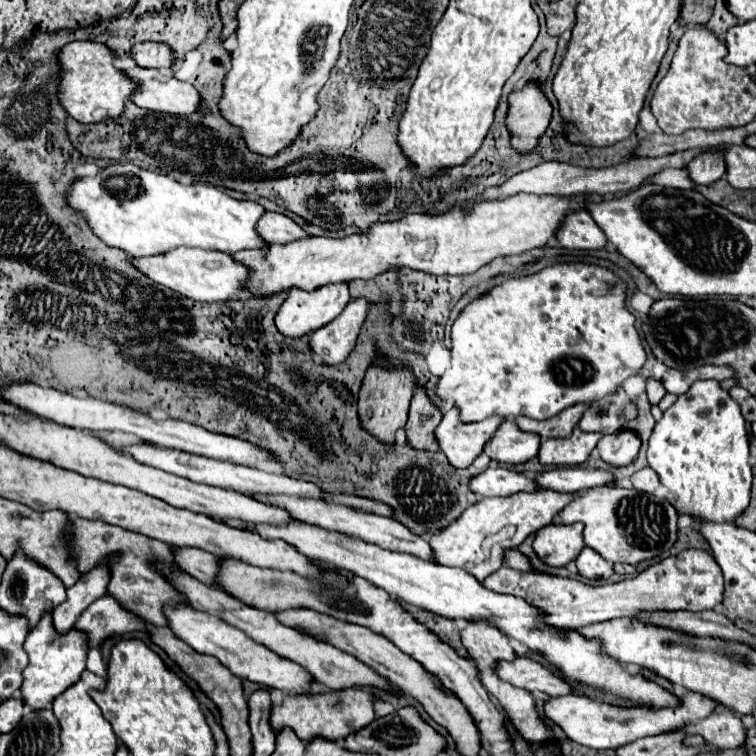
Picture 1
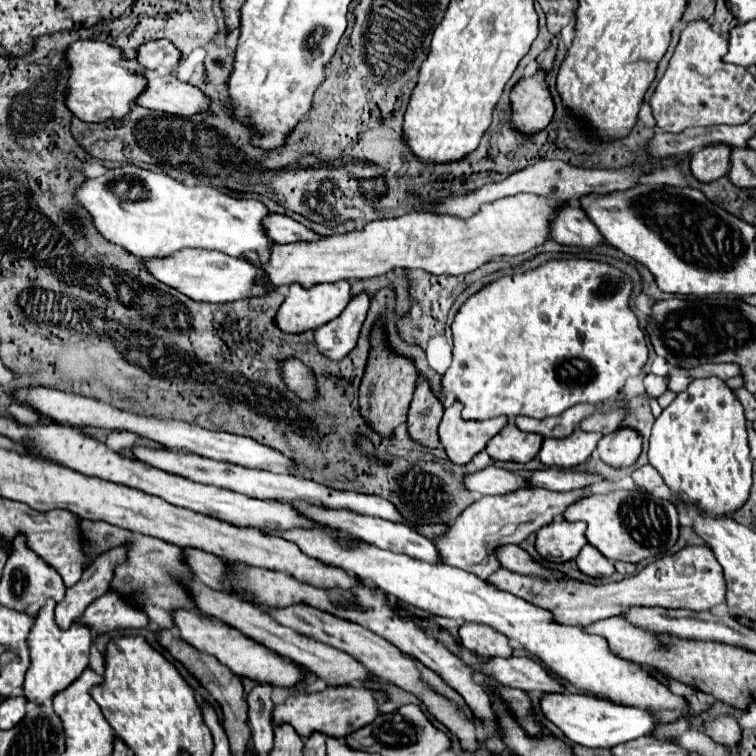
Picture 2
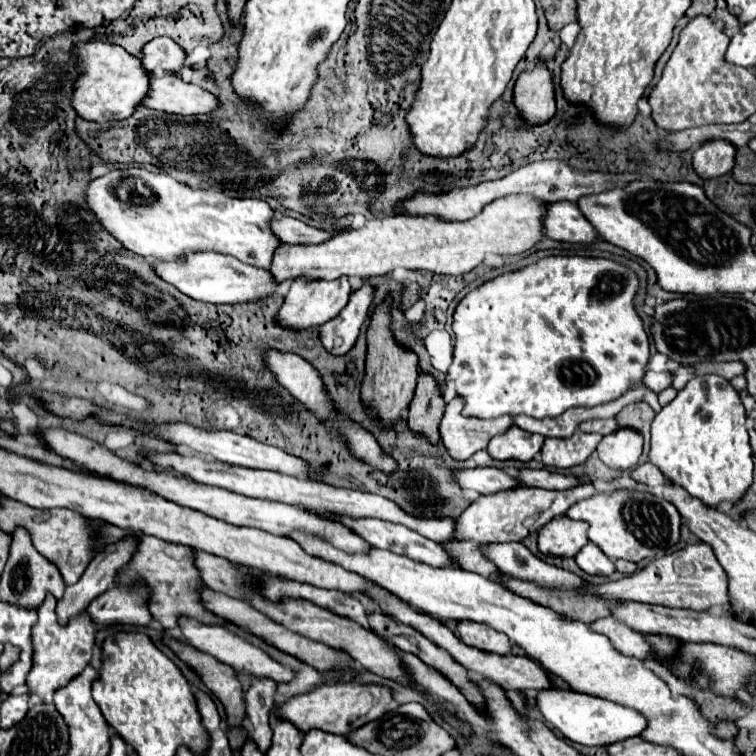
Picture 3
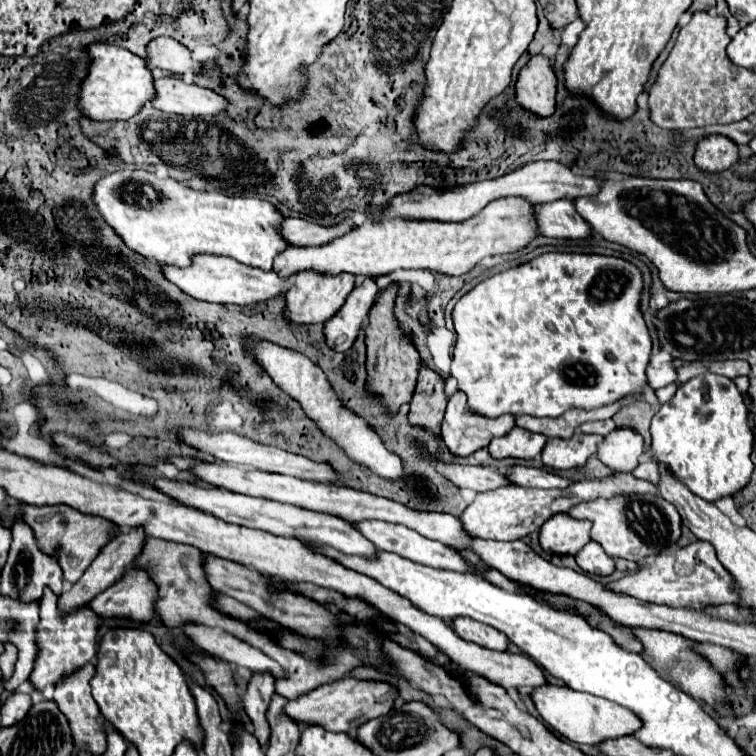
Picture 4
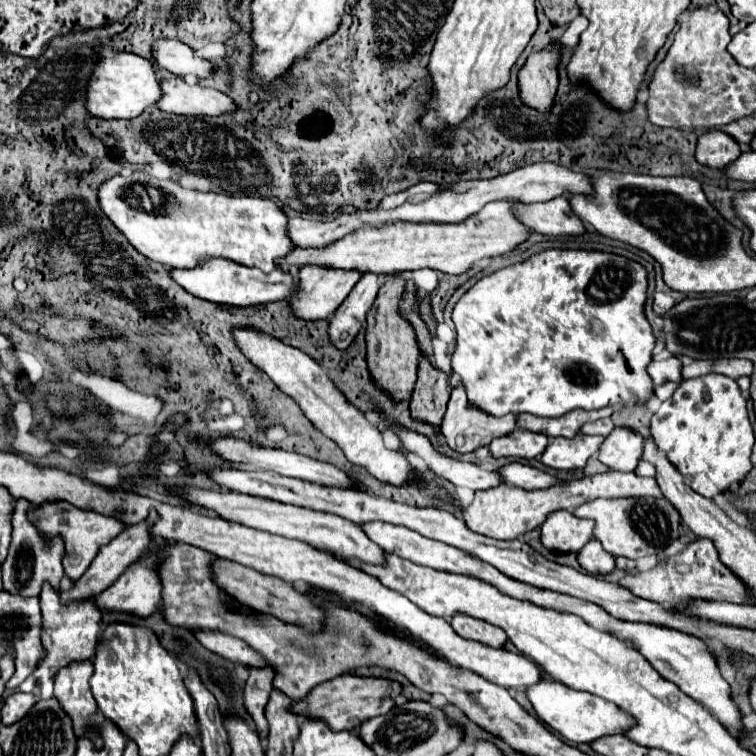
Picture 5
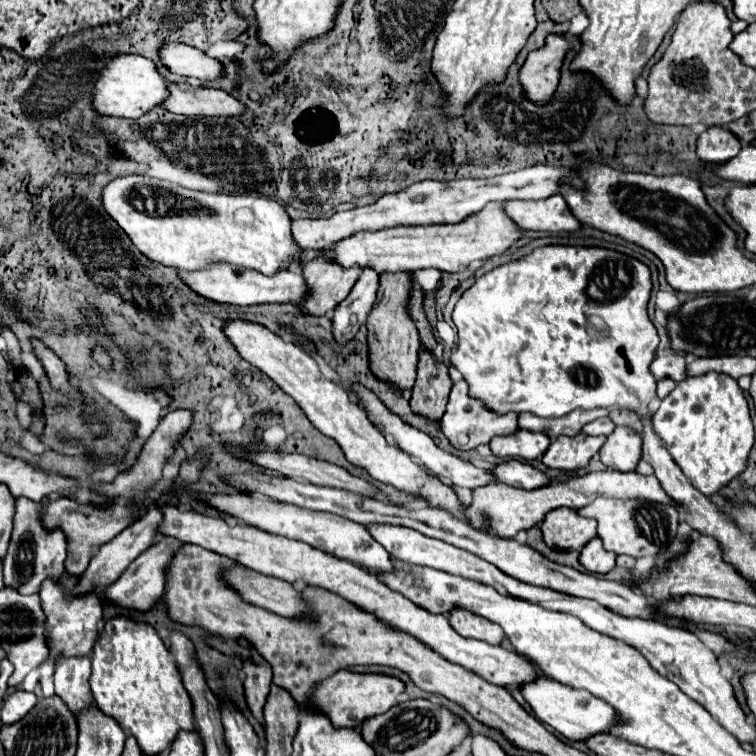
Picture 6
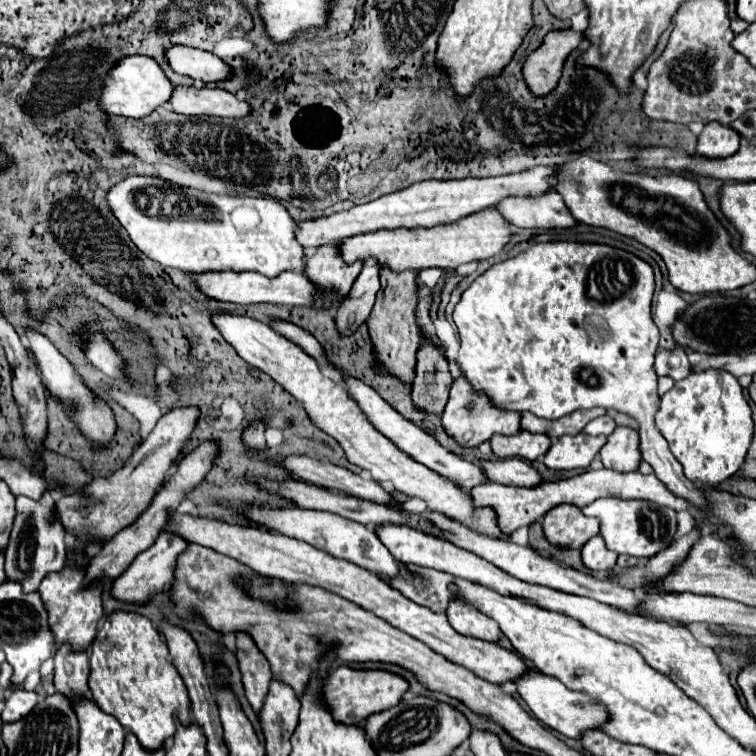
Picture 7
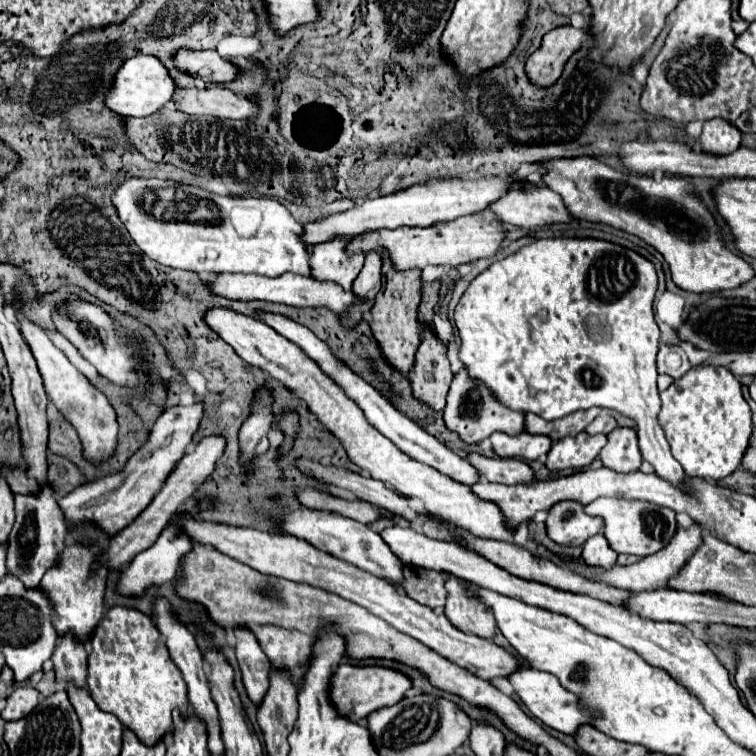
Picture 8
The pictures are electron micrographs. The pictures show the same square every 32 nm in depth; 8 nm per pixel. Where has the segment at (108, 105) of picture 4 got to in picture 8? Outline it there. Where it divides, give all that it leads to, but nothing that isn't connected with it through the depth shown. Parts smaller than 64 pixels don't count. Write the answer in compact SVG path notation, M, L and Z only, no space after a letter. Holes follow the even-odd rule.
M140 54L140 56L132 56L132 58L124 60L124 64L118 68L112 88L108 88L108 96L106 96L104 104L118 116L142 118L142 116L150 116L152 112L158 112L158 108L168 104L172 100L172 96L176 94L176 90L178 88L174 86L172 78L168 76L166 68L162 66L162 62L156 60L156 56Z

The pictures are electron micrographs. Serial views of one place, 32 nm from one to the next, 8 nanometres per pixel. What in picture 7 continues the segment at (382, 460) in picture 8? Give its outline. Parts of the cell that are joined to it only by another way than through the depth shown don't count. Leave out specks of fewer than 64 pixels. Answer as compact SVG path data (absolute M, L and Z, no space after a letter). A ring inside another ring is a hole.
M216 314L214 324L222 332L222 336L236 348L240 358L244 358L254 368L260 368L262 372L266 372L288 394L292 394L298 402L302 402L312 424L318 426L328 436L332 436L346 452L346 458L352 464L360 466L362 470L368 470L376 482L390 484L398 492L422 498L430 510L444 512L450 518L472 528L474 532L504 538L500 528L496 528L496 514L490 508L474 508L472 498L468 498L456 484L446 482L440 474L432 472L424 464L418 464L408 454L400 452L388 438L384 440L384 436L380 436L380 432L376 428L372 428L372 424L368 422L364 412L358 408L356 400L352 400L348 396L346 388L342 384L336 384L334 380L326 378L320 372L318 362L312 356L308 356L298 344L288 342L284 336L280 336L272 328L268 328L266 324L246 318L246 316Z

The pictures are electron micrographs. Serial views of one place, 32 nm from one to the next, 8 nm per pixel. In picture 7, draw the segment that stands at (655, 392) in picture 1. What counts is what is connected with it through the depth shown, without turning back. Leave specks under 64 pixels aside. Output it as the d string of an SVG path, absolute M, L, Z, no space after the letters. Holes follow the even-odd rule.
M682 348L658 352L656 362L654 362L654 372L656 372L656 376L670 376L674 380L682 380L684 376L690 374L690 364L688 364L686 352Z

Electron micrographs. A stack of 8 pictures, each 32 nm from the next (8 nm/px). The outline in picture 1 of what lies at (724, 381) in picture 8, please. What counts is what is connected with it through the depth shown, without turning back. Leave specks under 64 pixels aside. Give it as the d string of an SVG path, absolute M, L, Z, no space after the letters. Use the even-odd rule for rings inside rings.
M716 380L696 382L684 396L678 396L676 404L668 408L656 424L648 446L648 466L658 474L660 484L666 488L666 500L678 514L688 514L696 522L734 522L750 502L752 484L750 446L740 406Z

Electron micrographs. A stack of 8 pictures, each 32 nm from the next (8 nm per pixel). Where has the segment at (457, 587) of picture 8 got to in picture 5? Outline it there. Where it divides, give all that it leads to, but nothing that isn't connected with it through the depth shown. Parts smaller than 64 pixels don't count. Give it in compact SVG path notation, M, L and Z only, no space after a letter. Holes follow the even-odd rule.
M456 614L452 620L450 620L454 632L466 640L474 640L474 642L482 642L486 646L492 646L492 648L504 648L506 644L506 634L500 630L500 628L494 628L492 624L488 622L482 622L482 620L476 620L472 616L466 616L466 614Z

